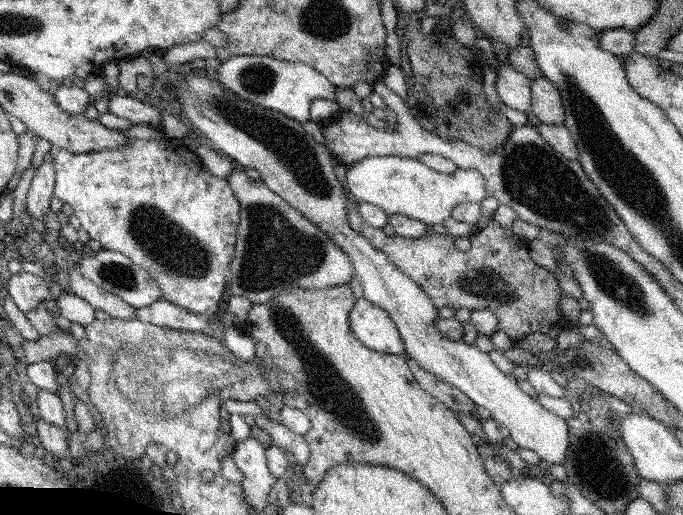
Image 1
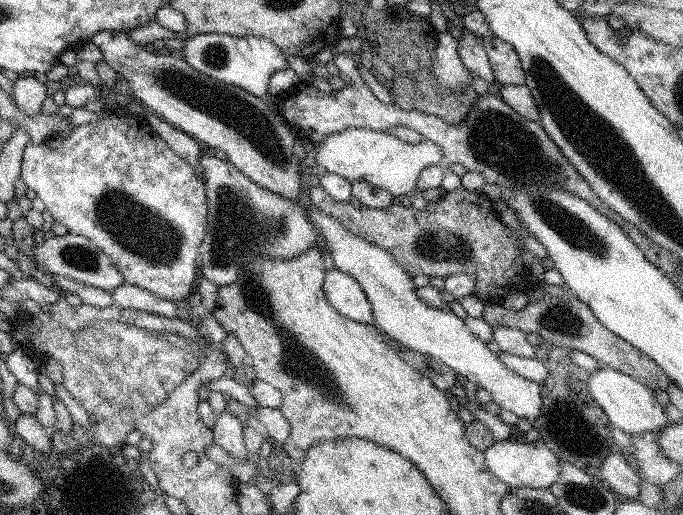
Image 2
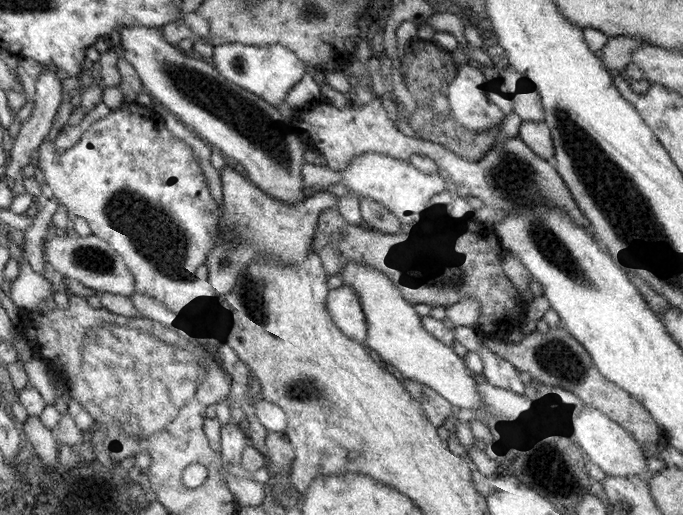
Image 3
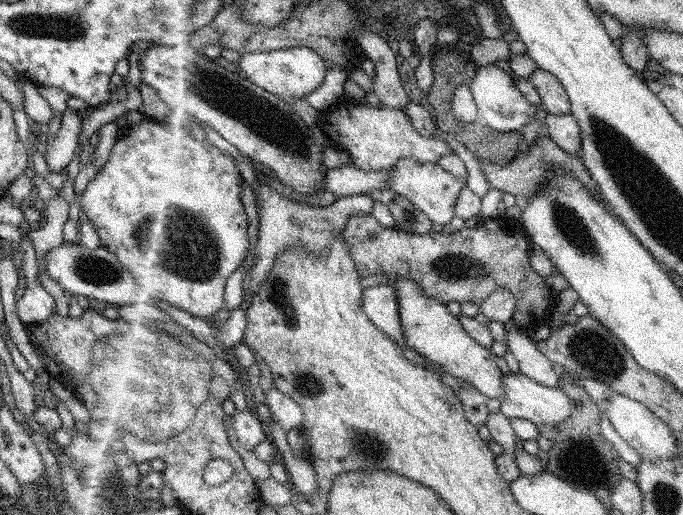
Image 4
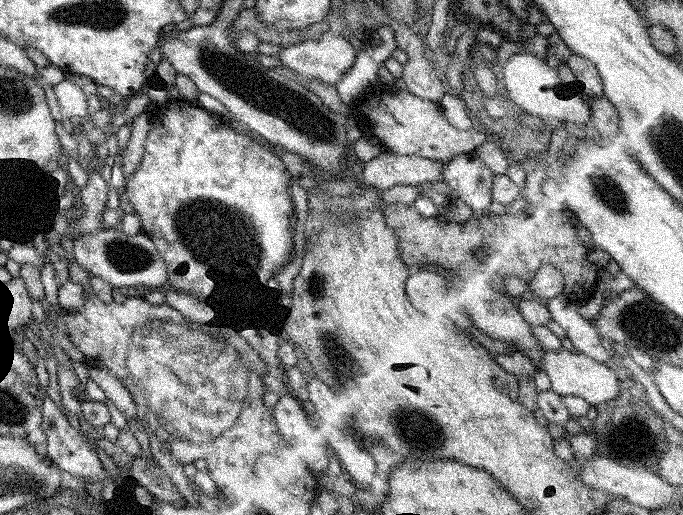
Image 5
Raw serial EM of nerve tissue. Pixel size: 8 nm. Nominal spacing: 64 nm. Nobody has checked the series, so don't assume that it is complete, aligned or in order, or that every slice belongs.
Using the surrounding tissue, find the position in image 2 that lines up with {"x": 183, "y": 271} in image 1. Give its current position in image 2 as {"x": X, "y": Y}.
{"x": 151, "y": 254}

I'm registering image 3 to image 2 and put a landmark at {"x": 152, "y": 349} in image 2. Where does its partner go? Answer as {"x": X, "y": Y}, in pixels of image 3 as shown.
{"x": 164, "y": 361}

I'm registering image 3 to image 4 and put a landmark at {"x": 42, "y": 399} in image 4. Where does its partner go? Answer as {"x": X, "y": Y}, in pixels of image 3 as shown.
{"x": 27, "y": 383}

